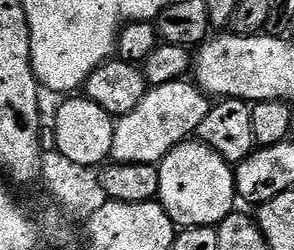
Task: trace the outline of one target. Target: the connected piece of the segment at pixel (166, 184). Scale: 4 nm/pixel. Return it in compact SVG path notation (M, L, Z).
M198 141L178 143L157 166L159 168L159 193L157 202L163 206L165 213L169 213L169 217L175 222L176 228L218 228L220 221L236 210L235 173L232 164L227 163L225 157L221 157L221 153L217 153L209 145Z

